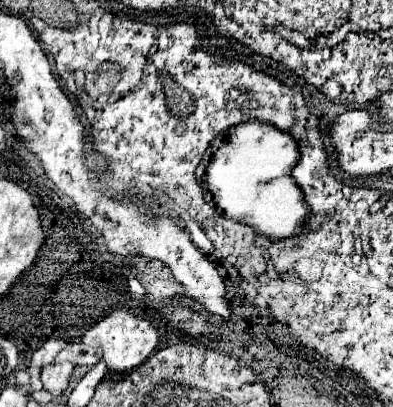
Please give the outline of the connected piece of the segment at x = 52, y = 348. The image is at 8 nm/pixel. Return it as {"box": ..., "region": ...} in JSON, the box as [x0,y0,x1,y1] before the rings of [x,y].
{"box":[28,337,66,391],"region":[[[50,337],[50,339],[46,339],[46,341],[38,347],[38,351],[32,355],[32,361],[30,361],[30,367],[28,367],[28,371],[30,371],[30,391],[42,389],[40,369],[42,369],[42,365],[52,363],[54,357],[56,357],[56,353],[58,353],[64,345],[66,345],[66,339],[62,339],[62,337],[56,337],[56,339]]]}

